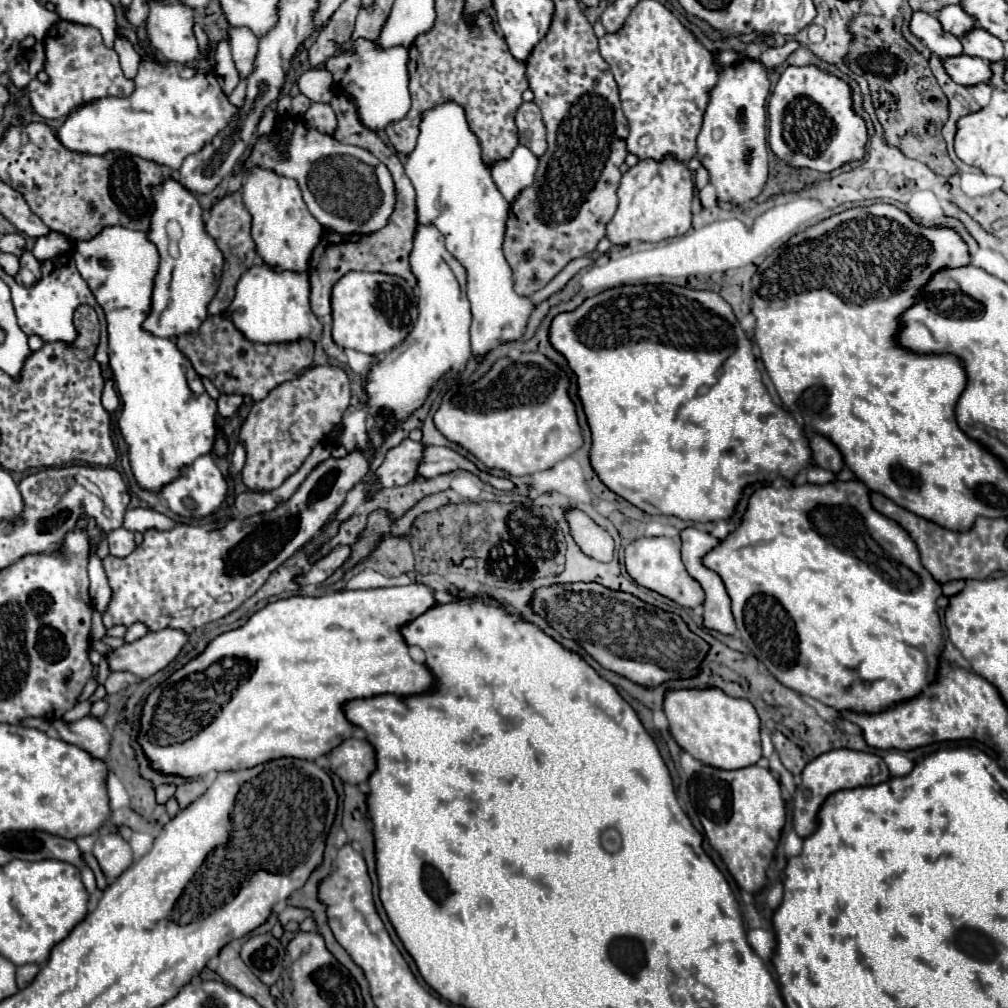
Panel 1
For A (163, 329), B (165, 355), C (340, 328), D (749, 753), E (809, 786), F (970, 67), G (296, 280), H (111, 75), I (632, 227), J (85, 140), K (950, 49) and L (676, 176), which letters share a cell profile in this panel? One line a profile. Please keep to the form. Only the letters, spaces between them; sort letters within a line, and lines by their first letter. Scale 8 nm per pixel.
A
B
C
D
E
F
G
H
I L
J
K

